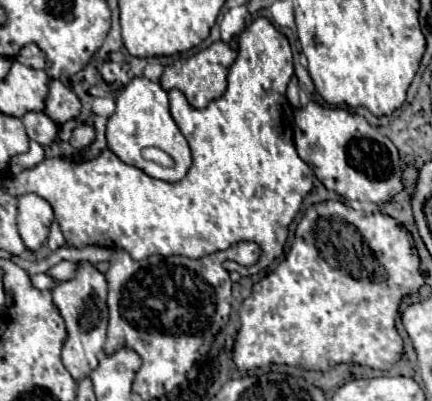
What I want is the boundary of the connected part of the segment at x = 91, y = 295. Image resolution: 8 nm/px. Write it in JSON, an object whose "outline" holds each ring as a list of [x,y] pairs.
{"outline":[[[77,263],[77,273],[71,281],[57,283],[53,289],[53,301],[65,319],[67,325],[67,339],[63,343],[63,365],[79,383],[79,379],[85,379],[91,375],[91,371],[99,365],[97,357],[105,345],[105,333],[107,333],[107,281],[105,275],[99,273],[91,263]]]}

